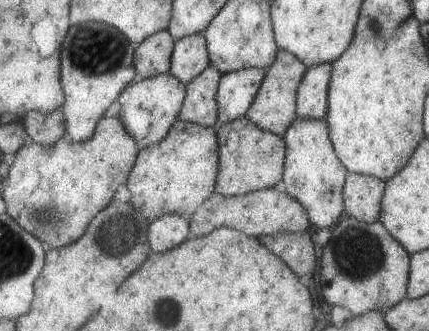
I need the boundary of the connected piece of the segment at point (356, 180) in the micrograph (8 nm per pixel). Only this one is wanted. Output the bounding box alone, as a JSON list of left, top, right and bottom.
[343,172,384,224]

